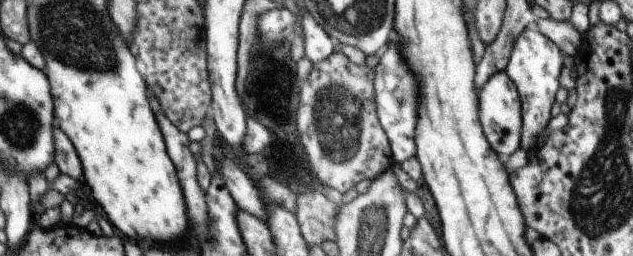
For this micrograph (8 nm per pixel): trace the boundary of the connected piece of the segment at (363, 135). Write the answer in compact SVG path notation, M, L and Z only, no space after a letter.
M335 50L326 60L313 65L308 78L301 83L300 105L296 118L304 150L317 179L322 185L337 190L339 196L343 196L362 180L375 179L394 164L388 135L378 120L374 79L375 70L366 63L356 65L342 51Z

